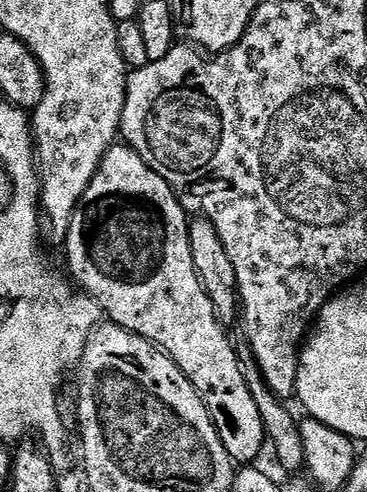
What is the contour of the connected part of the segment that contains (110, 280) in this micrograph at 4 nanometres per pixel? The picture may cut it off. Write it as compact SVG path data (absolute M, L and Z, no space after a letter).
M113 145L100 162L100 168L90 181L90 185L86 189L86 193L82 193L82 197L78 201L78 205L74 209L74 213L68 222L68 233L62 240L64 251L68 254L68 267L72 270L71 278L81 283L83 294L95 301L96 306L111 322L117 323L122 329L133 331L136 335L141 335L146 341L150 341L155 347L164 351L172 360L174 365L178 365L178 369L182 369L182 373L190 381L190 385L194 385L194 389L198 393L198 397L202 397L202 401L206 405L206 409L212 418L212 424L216 426L218 437L222 441L222 445L226 449L226 453L232 458L233 464L236 465L252 465L257 462L256 458L260 455L260 450L266 447L266 436L264 426L262 425L262 417L258 413L258 405L254 405L254 397L250 397L250 389L246 385L246 377L242 377L242 369L238 365L238 357L233 340L228 340L225 324L216 318L214 313L214 305L210 305L210 297L206 297L206 293L200 284L198 273L194 269L194 257L190 257L190 241L188 240L188 224L190 222L189 212L184 210L184 206L180 203L180 199L172 191L170 184L162 177L158 177L158 173L154 173L154 169L150 169L146 165L146 161L142 161L142 157L138 157L138 153L133 147L127 145Z

